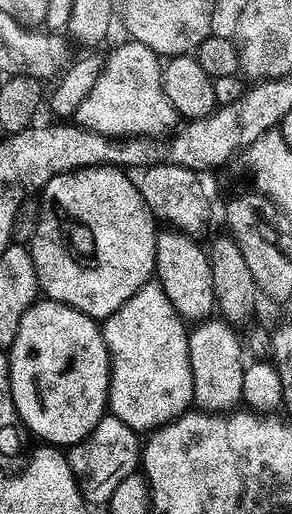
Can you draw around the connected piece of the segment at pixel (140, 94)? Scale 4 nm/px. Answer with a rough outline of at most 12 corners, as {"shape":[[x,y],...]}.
{"shape":[[124,40],[73,120],[105,137],[179,120],[160,57]]}

